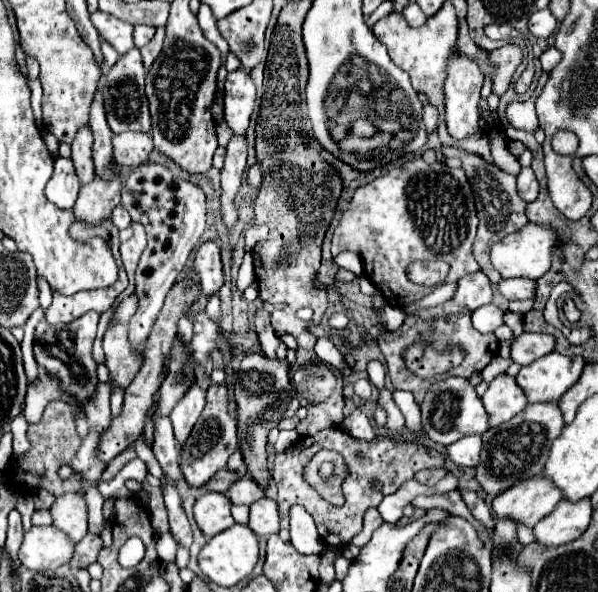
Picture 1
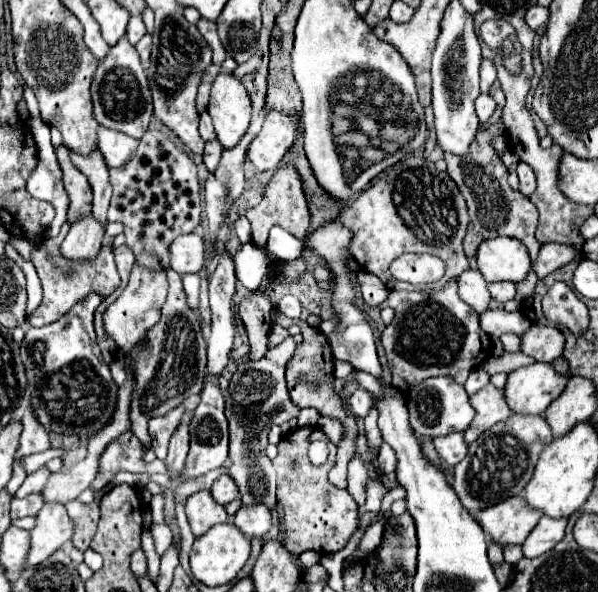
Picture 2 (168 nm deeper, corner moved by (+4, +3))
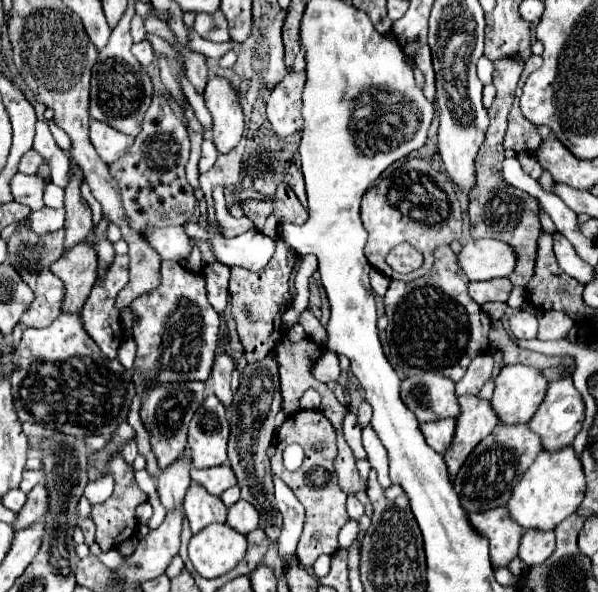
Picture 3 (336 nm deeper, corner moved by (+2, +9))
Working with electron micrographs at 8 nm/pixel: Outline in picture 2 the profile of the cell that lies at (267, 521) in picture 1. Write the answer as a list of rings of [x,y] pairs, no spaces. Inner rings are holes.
[[[253,504],[253,506],[241,506],[235,514],[235,526],[247,536],[263,536],[271,528],[273,514],[263,506],[263,504]]]

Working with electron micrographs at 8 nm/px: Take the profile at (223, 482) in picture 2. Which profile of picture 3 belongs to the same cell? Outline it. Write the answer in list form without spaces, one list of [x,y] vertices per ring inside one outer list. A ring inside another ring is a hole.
[[[221,464],[215,468],[207,468],[207,470],[191,470],[191,478],[195,482],[199,482],[201,486],[205,486],[207,492],[211,492],[213,496],[221,496],[221,492],[225,492],[227,488],[235,486],[235,474],[231,470],[229,464]]]

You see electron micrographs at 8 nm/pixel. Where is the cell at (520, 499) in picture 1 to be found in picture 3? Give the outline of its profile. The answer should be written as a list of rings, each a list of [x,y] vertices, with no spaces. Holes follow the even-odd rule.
[[[499,506],[487,512],[469,512],[471,526],[485,534],[491,542],[491,564],[507,566],[519,550],[519,540],[523,536],[523,528],[511,520],[507,506]]]

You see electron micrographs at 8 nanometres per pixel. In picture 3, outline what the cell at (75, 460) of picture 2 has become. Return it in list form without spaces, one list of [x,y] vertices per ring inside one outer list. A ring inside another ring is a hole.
[[[45,482],[37,484],[29,494],[27,494],[27,504],[23,506],[23,510],[19,512],[19,518],[17,522],[13,524],[15,530],[21,530],[21,528],[27,528],[29,524],[37,522],[39,518],[45,516],[49,508],[49,488],[45,486]]]

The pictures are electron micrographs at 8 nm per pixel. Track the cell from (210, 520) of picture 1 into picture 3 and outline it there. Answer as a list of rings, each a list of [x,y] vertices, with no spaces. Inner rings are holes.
[[[193,482],[185,494],[185,516],[191,524],[193,534],[203,530],[205,526],[213,522],[225,522],[227,520],[227,506],[221,502],[221,498],[211,496],[201,484]]]

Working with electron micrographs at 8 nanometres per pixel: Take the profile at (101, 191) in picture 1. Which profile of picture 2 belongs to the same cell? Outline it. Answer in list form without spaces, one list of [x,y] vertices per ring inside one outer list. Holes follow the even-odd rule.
[[[81,218],[63,240],[61,256],[67,260],[93,260],[103,246],[103,236],[105,230],[95,218]]]

